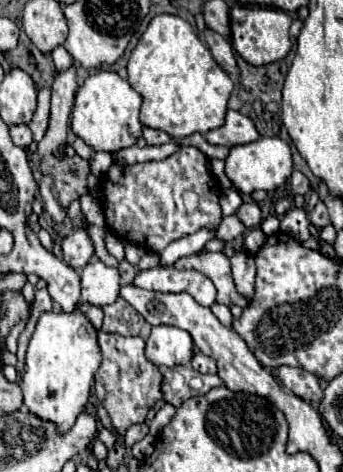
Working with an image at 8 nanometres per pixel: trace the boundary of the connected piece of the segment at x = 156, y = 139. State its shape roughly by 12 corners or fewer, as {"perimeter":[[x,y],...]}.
{"perimeter":[[143,127],[147,145],[163,145],[171,141],[165,131]]}

